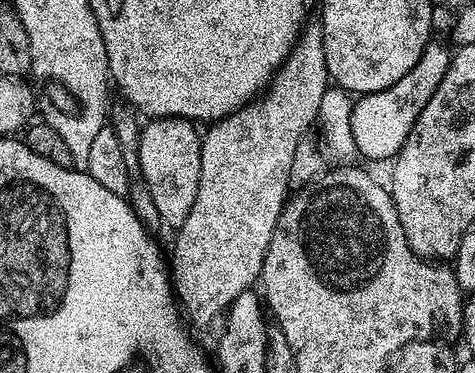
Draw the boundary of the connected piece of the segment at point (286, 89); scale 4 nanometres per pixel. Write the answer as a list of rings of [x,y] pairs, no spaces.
[[[310,21],[302,28],[302,34],[294,43],[294,47],[290,50],[290,55],[282,63],[282,68],[274,72],[274,77],[270,81],[269,87],[262,92],[257,101],[251,101],[246,106],[241,107],[238,111],[233,111],[231,115],[225,115],[222,119],[216,119],[213,123],[205,128],[204,134],[201,136],[202,153],[200,155],[200,179],[199,188],[196,192],[196,201],[192,204],[192,211],[188,213],[187,220],[184,221],[182,227],[177,228],[174,239],[174,263],[172,259],[172,290],[176,296],[177,302],[180,304],[181,310],[184,312],[185,318],[195,323],[198,327],[206,327],[214,318],[221,316],[223,312],[229,308],[232,301],[236,301],[236,297],[240,297],[240,293],[251,290],[262,278],[262,266],[264,265],[264,257],[268,253],[268,245],[272,241],[272,233],[278,224],[278,218],[282,212],[282,208],[286,205],[286,200],[291,194],[289,187],[289,169],[292,167],[292,159],[295,156],[296,145],[302,138],[308,135],[315,126],[318,110],[320,109],[320,100],[323,99],[324,93],[328,89],[331,82],[330,74],[326,68],[324,61],[324,33],[322,32],[321,22]]]

